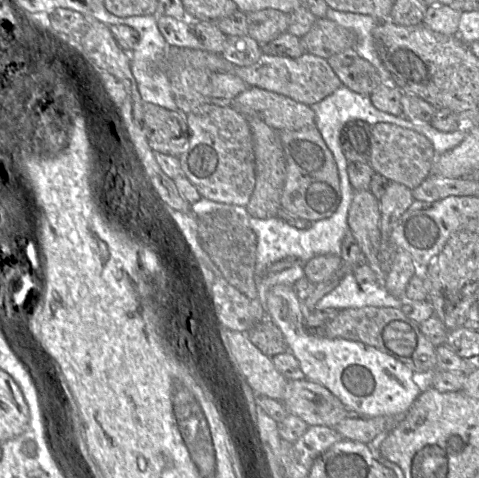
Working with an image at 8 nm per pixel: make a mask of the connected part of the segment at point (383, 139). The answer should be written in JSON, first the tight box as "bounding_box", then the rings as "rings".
{"bounding_box":[370,123,436,190],"rings":[[[393,123],[373,125],[373,147],[370,166],[390,182],[400,183],[410,190],[418,187],[431,173],[436,153],[432,143],[422,134]]]}

